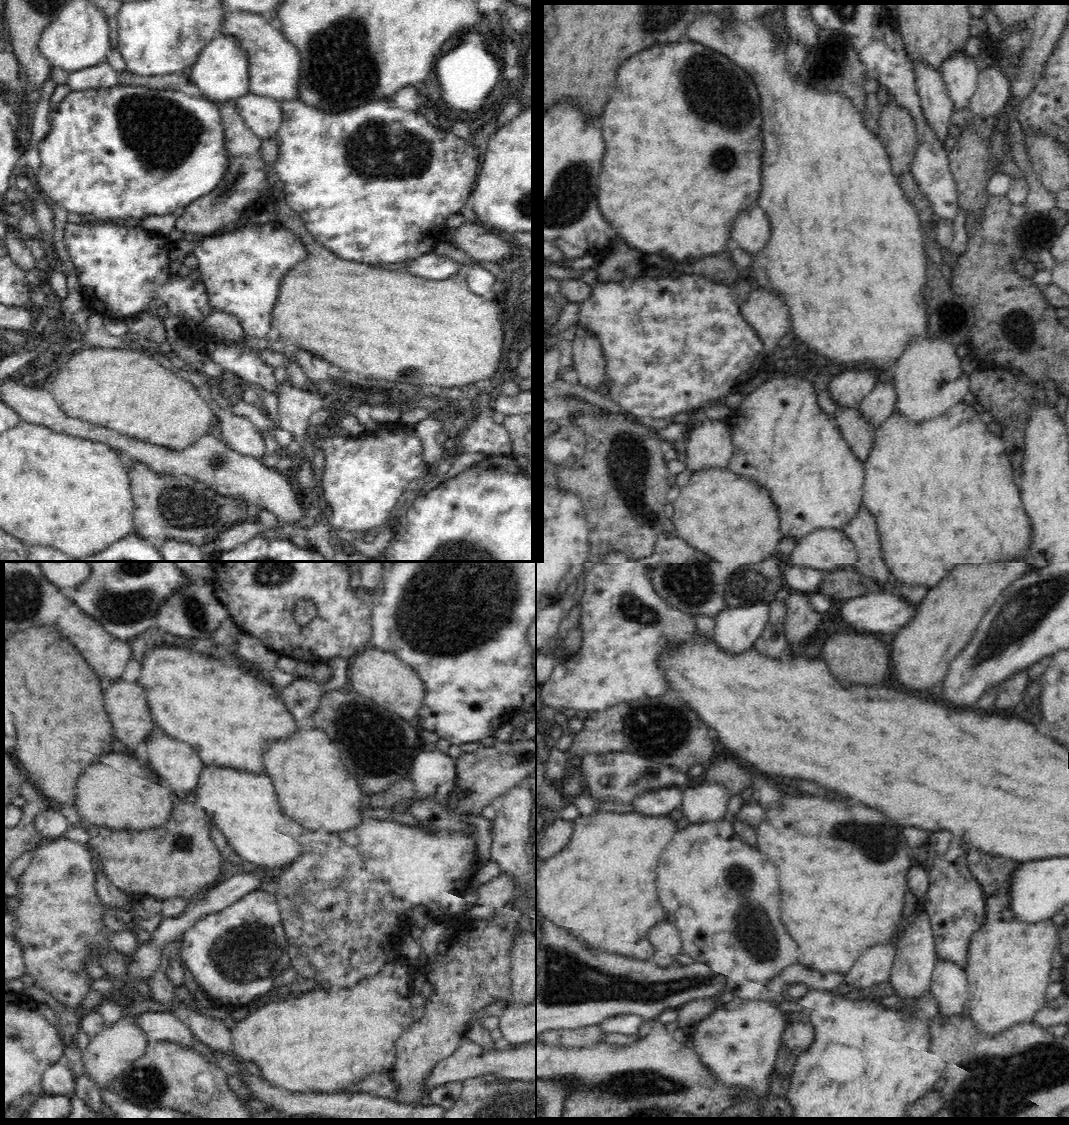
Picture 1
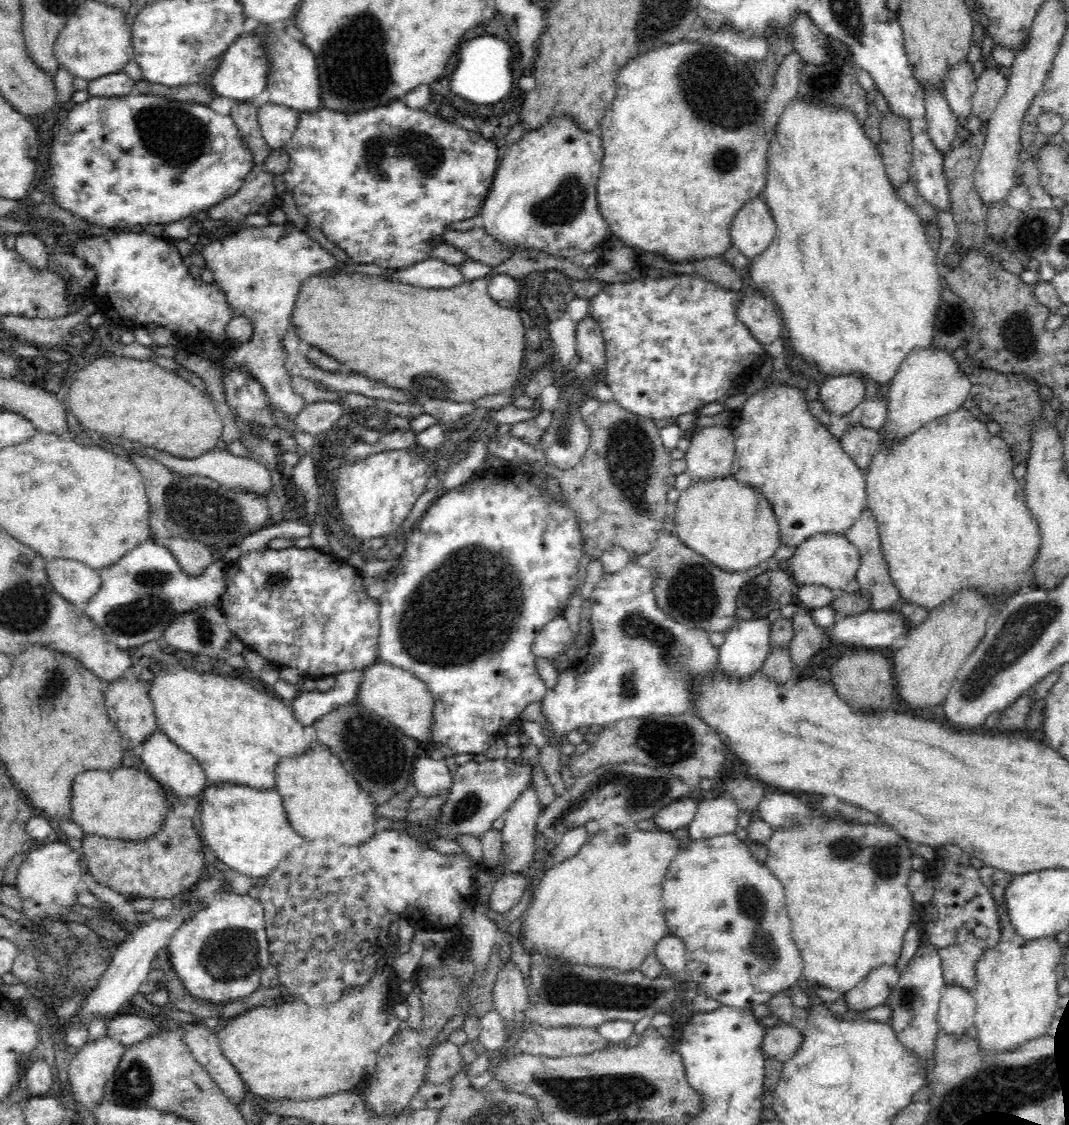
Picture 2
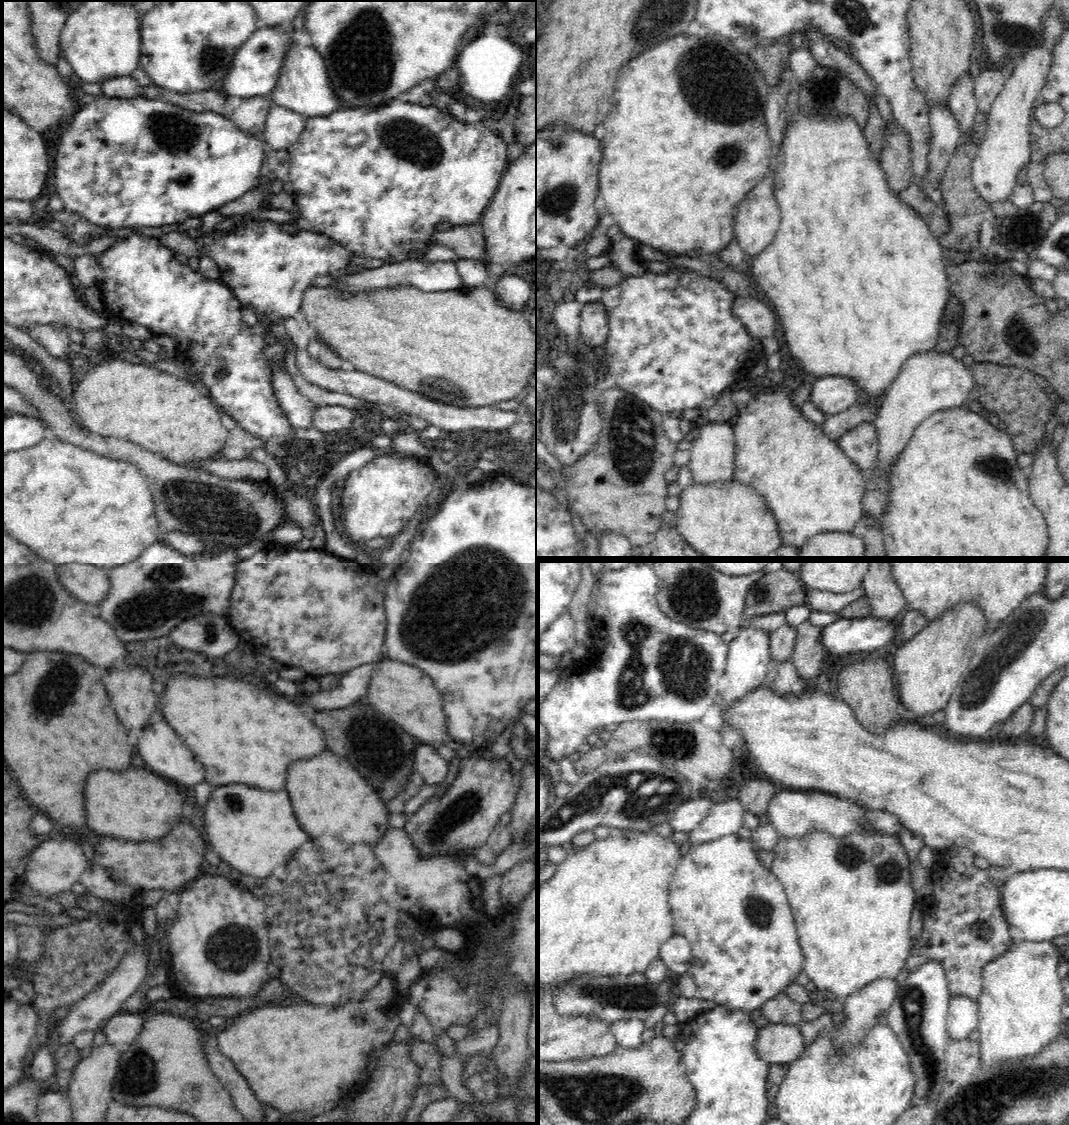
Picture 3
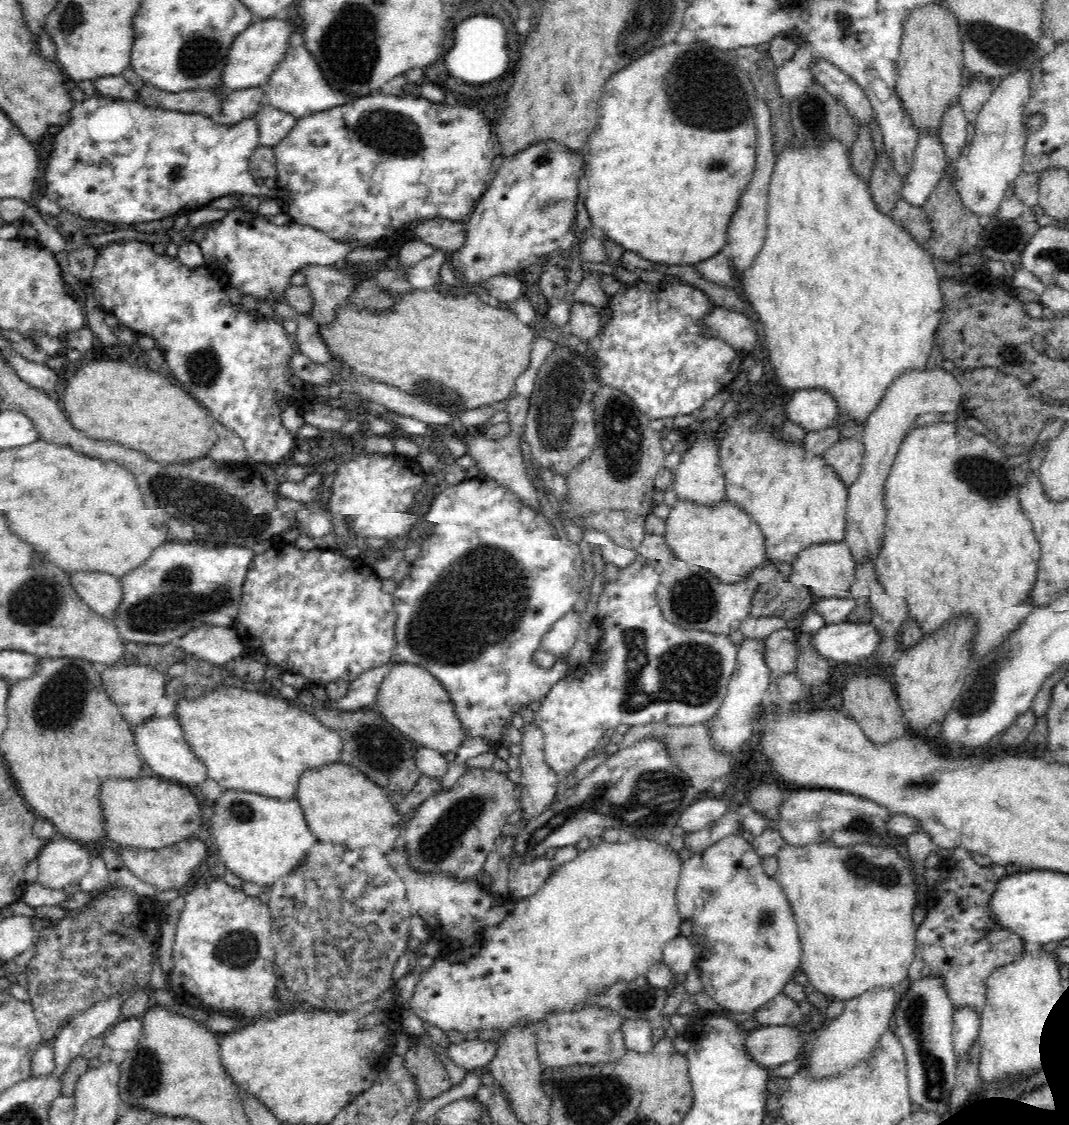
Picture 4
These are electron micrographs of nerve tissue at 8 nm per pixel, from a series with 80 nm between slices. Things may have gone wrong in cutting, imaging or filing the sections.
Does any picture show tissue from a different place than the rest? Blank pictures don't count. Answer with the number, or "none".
none

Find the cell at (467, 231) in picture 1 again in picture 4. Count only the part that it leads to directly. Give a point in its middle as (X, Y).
(447, 235)

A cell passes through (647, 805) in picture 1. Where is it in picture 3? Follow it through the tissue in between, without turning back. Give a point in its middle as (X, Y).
(693, 811)

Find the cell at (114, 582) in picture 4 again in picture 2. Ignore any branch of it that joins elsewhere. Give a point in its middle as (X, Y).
(77, 582)

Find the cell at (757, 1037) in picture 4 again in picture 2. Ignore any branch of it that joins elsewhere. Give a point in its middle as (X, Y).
(780, 1042)

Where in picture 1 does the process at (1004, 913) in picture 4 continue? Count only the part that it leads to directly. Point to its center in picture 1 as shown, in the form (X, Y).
(1042, 889)

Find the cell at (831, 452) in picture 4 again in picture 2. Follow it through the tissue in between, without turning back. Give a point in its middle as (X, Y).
(861, 445)

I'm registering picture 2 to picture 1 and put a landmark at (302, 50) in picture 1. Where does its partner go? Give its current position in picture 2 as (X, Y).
(315, 57)

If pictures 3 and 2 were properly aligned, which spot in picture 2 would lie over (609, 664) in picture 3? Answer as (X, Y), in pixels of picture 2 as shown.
(604, 664)

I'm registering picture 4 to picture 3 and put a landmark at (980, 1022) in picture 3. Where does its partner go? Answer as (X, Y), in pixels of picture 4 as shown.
(985, 1023)

